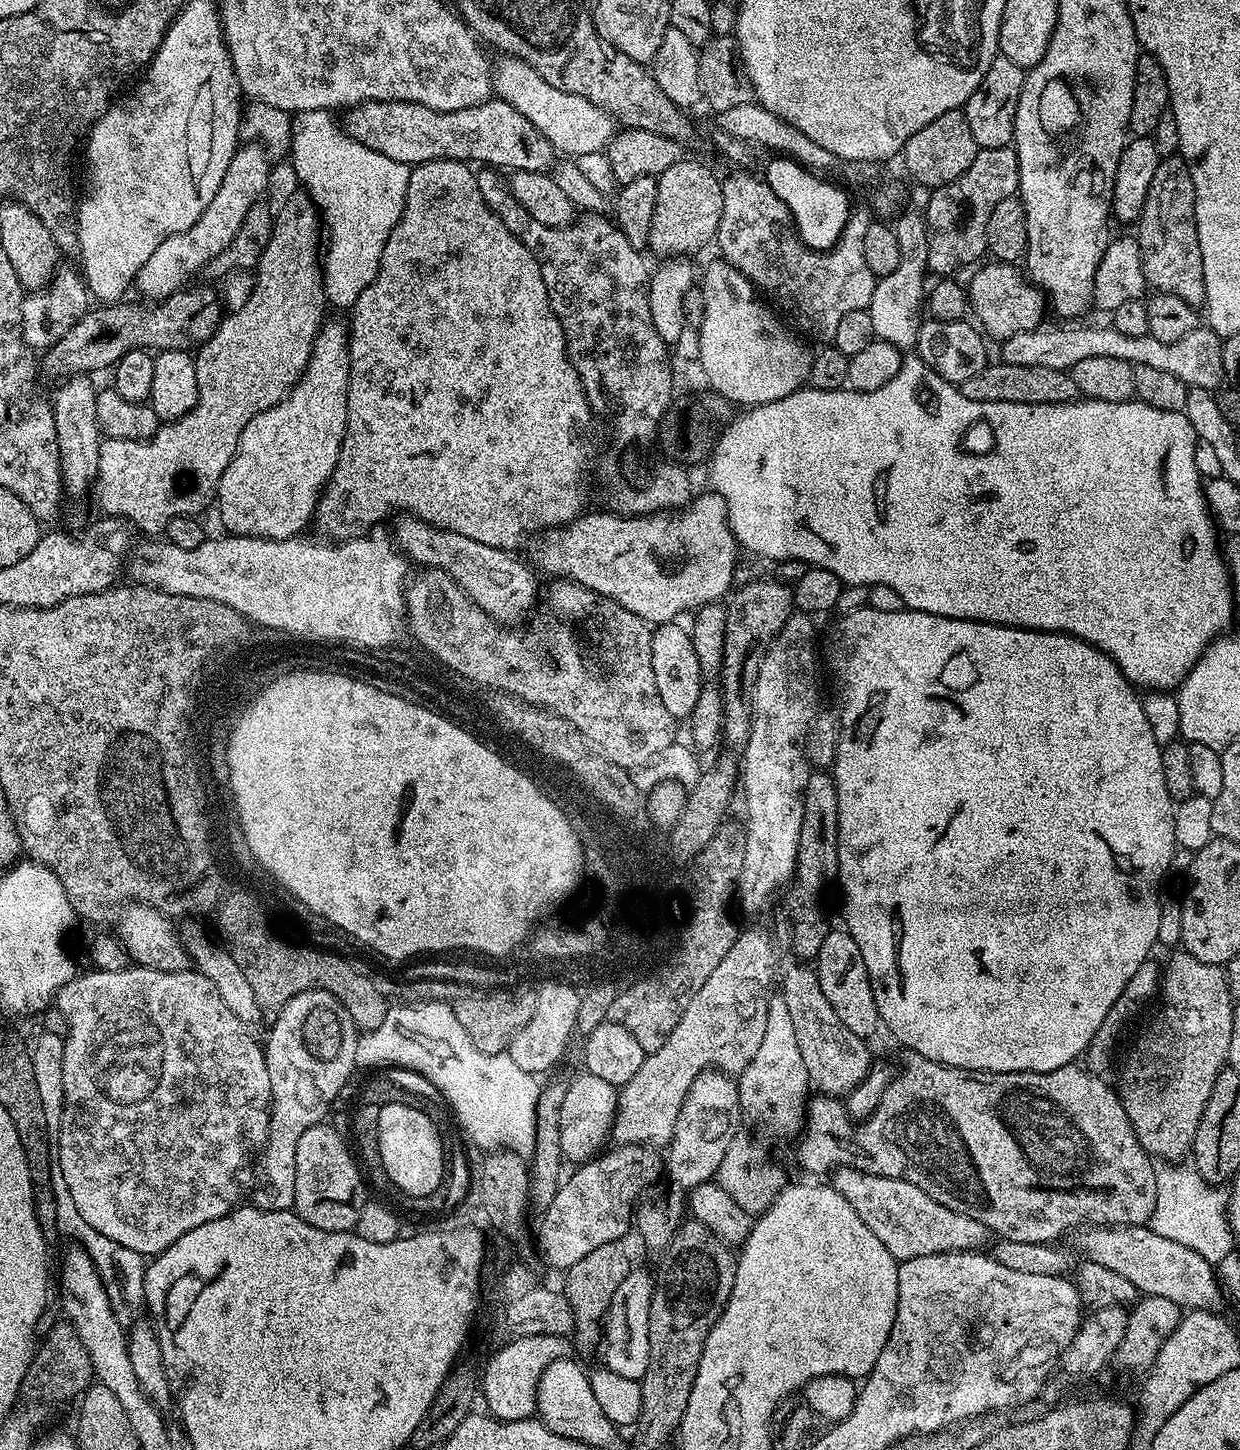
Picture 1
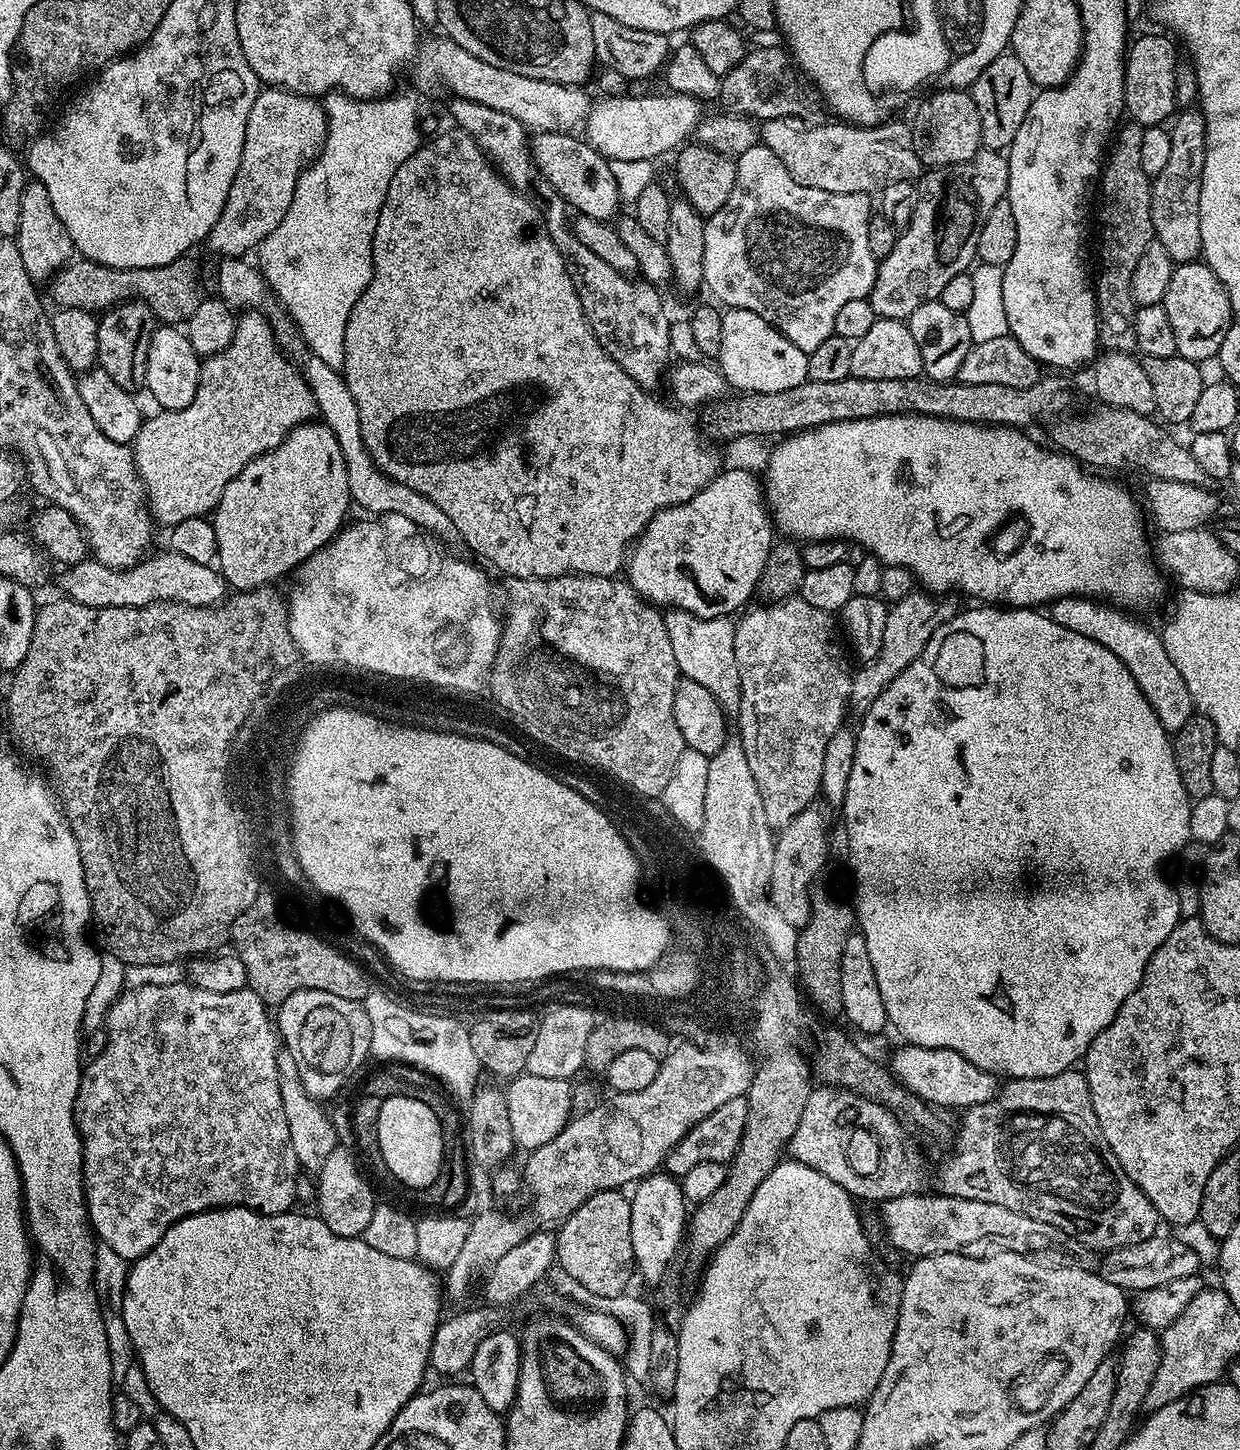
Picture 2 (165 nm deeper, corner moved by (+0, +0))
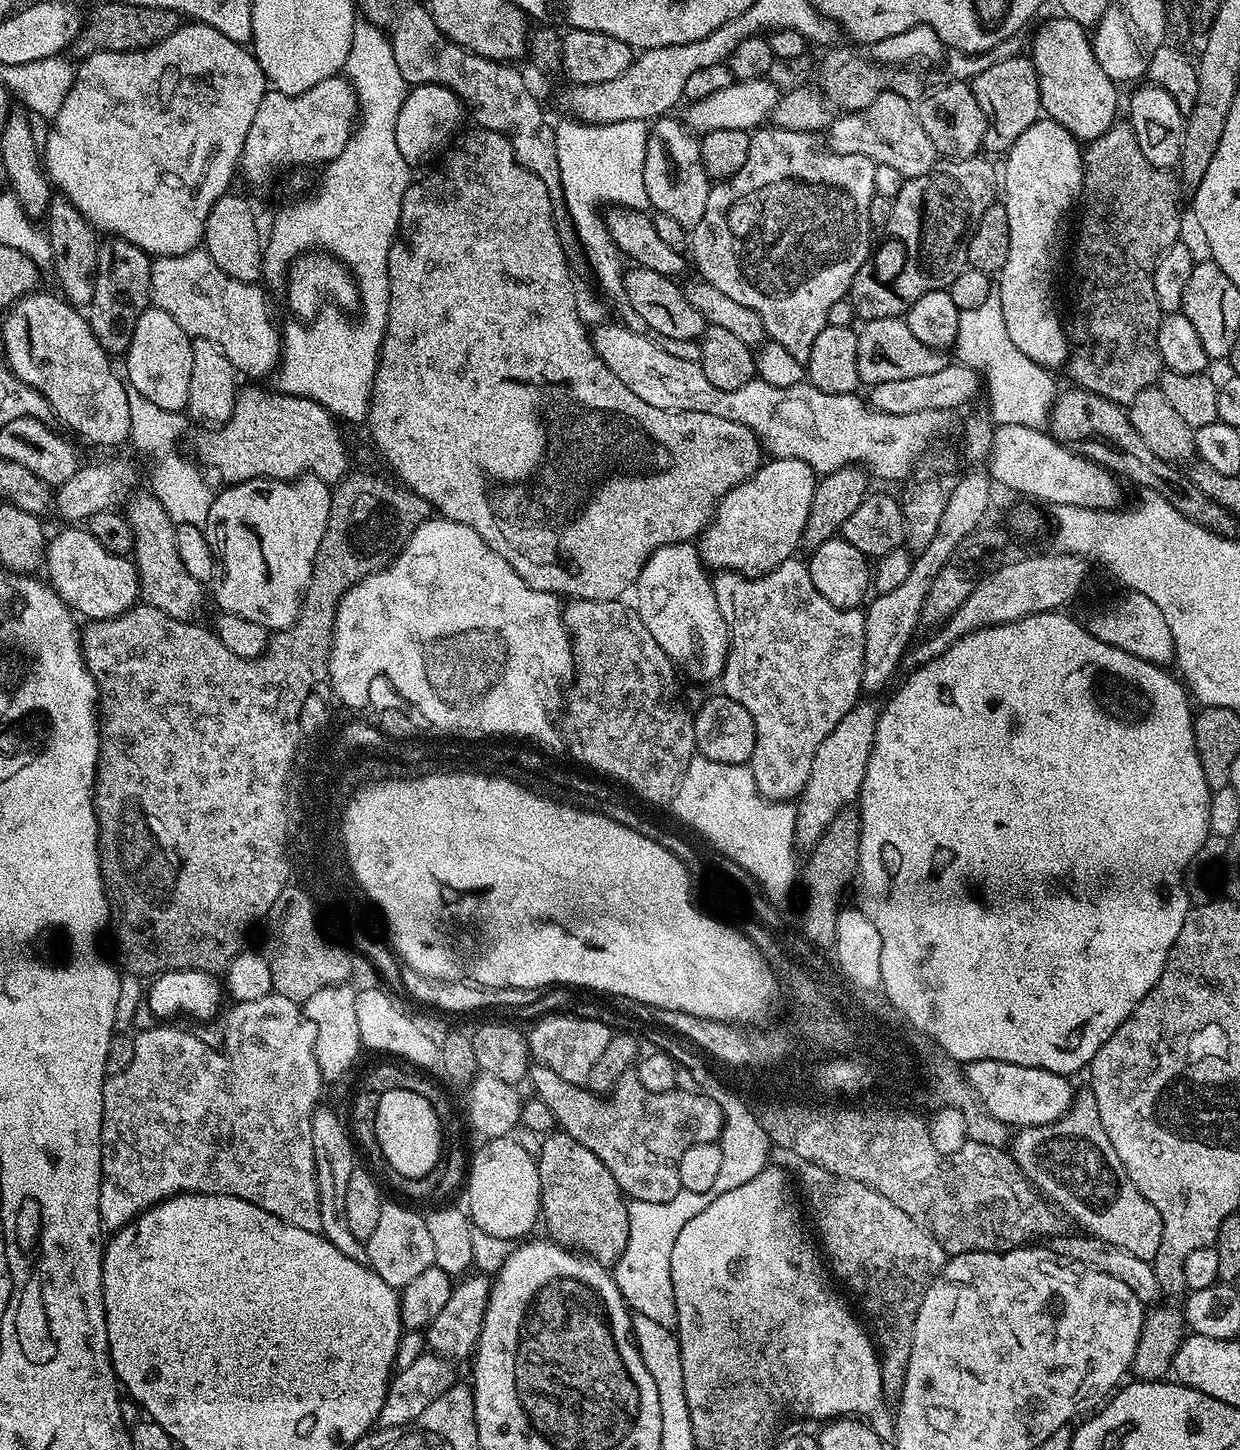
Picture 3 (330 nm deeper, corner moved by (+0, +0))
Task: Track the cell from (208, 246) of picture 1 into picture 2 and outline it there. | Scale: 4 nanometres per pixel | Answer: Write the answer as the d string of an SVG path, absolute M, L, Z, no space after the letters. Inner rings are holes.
M265 87L260 91L254 98L254 106L250 106L250 118L246 118L246 142L242 146L238 174L230 186L226 206L222 206L222 214L218 214L218 222L214 222L210 230L207 247L221 252L219 255L224 258L244 258L249 255L247 252L251 248L252 251L259 249L261 242L276 229L278 222L286 218L286 210L290 210L290 202L294 202L296 183L306 167L304 156L315 157L321 151L327 131L328 115L319 99L287 92L284 88Z

